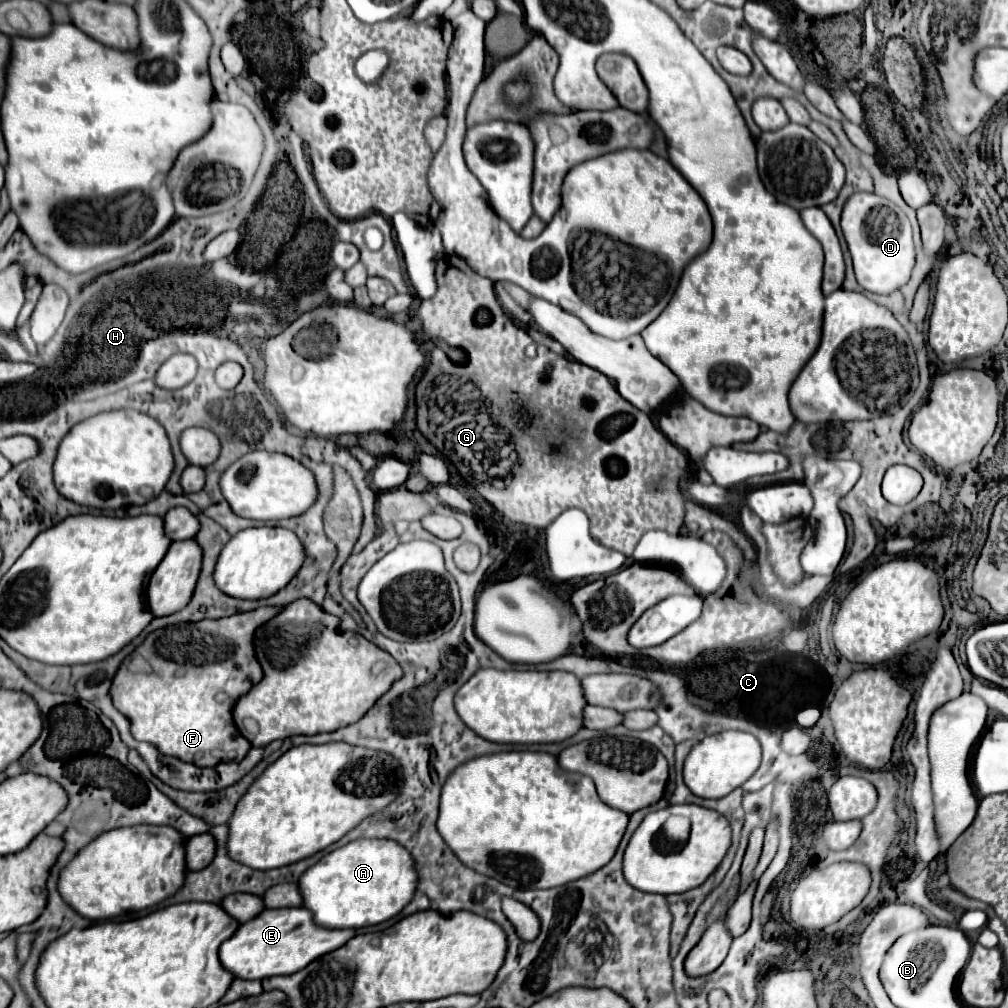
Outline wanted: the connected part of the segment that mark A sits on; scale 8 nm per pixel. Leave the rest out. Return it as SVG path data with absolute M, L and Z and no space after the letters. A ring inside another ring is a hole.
M358 839L344 847L330 851L316 865L308 867L298 881L298 889L302 895L302 907L312 911L316 925L326 927L326 929L358 929L364 925L368 927L368 925L388 921L390 917L398 915L402 907L414 895L416 871L414 871L412 857L402 845L390 839L382 839L382 841L380 839Z

